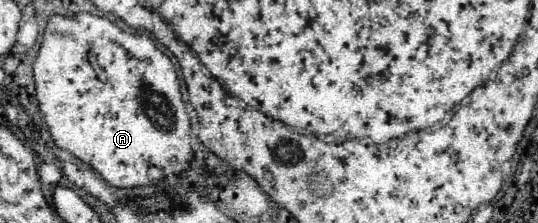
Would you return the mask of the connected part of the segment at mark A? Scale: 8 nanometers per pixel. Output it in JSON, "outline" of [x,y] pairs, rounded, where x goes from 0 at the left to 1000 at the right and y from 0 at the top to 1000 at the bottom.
{"outline":[[[97,72],[63,278],[71,484],[100,646],[178,762],[212,843],[283,834],[309,780],[338,780],[357,717],[353,520],[338,457],[320,269],[268,152],[242,152],[190,72]]]}

